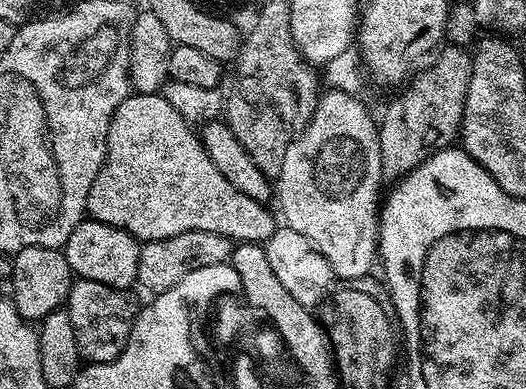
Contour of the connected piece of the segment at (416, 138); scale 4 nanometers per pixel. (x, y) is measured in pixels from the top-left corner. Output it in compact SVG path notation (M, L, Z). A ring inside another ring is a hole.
M446 44L437 51L433 61L426 65L405 83L401 91L403 94L387 104L382 118L380 114L378 143L380 168L385 181L394 182L403 178L437 150L453 146L459 141L465 97L468 96L468 84L472 79L471 51Z

